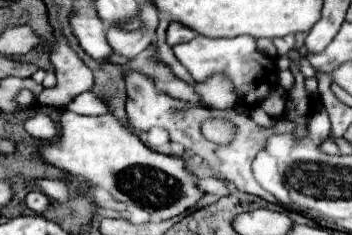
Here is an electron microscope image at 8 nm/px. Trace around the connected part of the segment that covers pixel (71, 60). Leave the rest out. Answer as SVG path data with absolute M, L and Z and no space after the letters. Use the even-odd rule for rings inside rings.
M52 20L56 44L52 46L52 64L56 70L58 84L50 90L42 90L38 96L38 104L64 108L74 96L88 92L92 88L92 74L88 66L76 56L76 52L68 46L68 42L60 34L60 26Z

